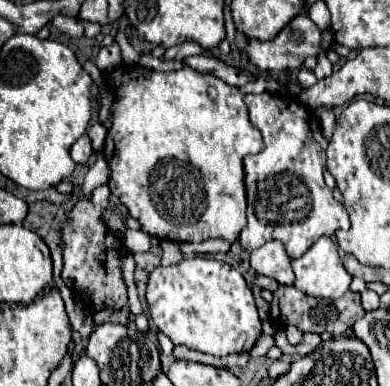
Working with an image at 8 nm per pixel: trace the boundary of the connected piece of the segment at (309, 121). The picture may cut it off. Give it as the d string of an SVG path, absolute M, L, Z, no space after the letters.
M248 93L244 95L244 101L250 109L250 121L262 131L266 147L264 151L244 159L248 207L254 211L260 227L242 229L240 245L246 251L254 251L266 241L278 239L284 243L286 253L296 259L304 255L322 235L330 237L336 229L350 227L348 211L332 197L332 191L324 183L322 171L326 163L328 141L320 133L316 115L296 101L286 101L270 93Z

